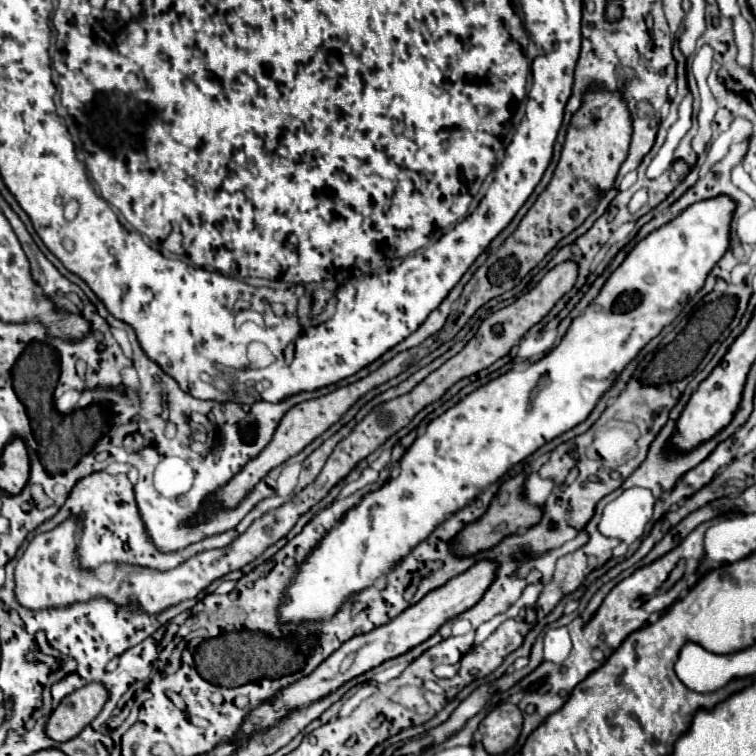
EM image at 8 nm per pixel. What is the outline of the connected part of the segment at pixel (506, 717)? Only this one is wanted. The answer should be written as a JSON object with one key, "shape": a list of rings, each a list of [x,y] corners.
{"shape":[[[501,703],[497,709],[493,709],[481,723],[481,743],[489,755],[501,755],[509,751],[521,733],[523,727],[523,715],[513,703]]]}

